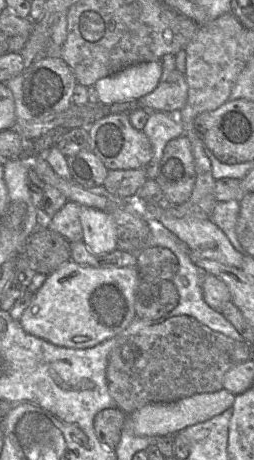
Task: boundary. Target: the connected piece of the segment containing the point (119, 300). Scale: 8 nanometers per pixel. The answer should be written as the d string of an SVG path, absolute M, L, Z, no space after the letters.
M69 260L48 275L19 322L27 334L53 345L71 349L92 348L119 335L136 318L135 294L140 283L137 267L93 267Z

